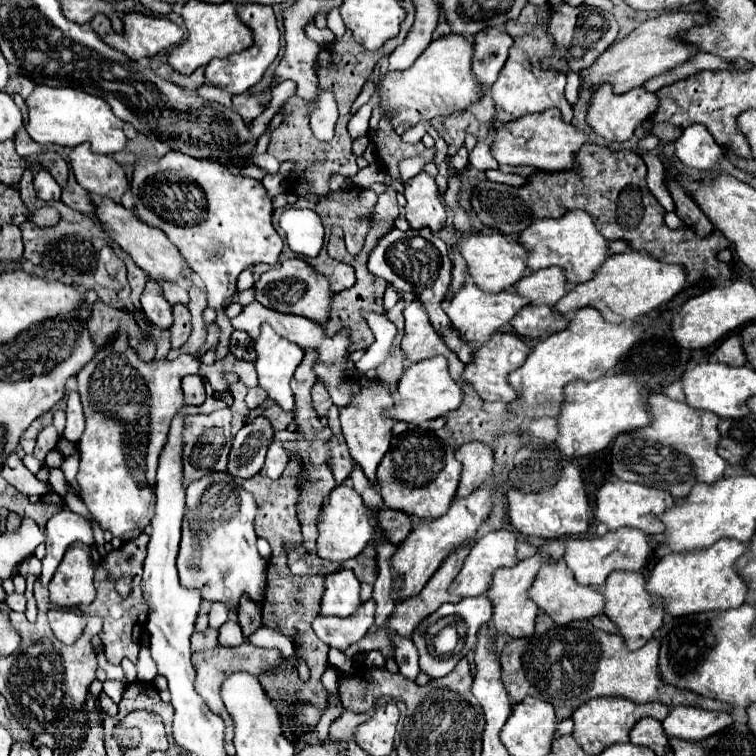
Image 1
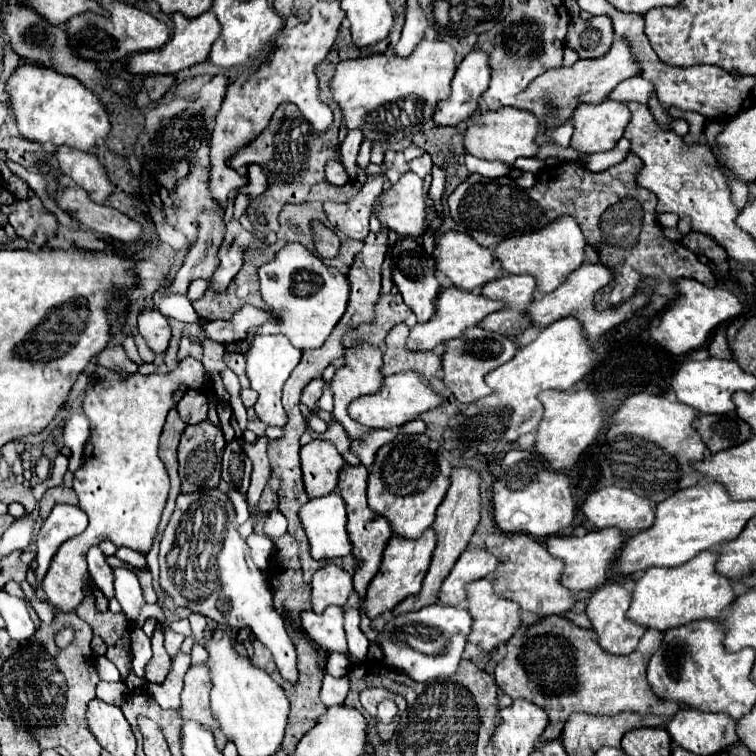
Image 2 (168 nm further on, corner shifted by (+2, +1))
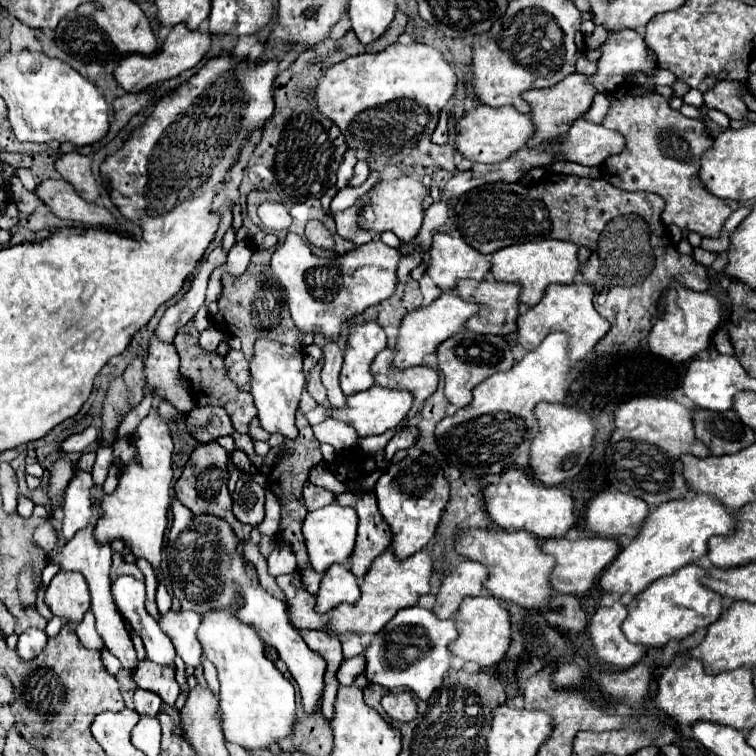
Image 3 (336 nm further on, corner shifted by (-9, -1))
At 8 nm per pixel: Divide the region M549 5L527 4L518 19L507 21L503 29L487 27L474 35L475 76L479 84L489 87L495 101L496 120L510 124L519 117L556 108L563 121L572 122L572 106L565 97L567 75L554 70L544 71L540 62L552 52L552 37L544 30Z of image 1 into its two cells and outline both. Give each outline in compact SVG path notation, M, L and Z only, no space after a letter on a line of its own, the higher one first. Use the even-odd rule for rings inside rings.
M527 4L518 19L507 21L503 30L511 34L514 44L503 69L489 86L491 97L495 101L496 120L510 124L519 117L541 113L546 109L556 108L560 111L563 121L572 122L574 116L572 106L565 97L567 75L554 70L544 71L540 62L552 52L552 37L544 30L548 19L549 5Z
M487 27L474 35L474 60L475 76L479 84L484 87L493 85L499 76L503 65L508 58L508 52L512 49L514 38L510 33L498 27Z

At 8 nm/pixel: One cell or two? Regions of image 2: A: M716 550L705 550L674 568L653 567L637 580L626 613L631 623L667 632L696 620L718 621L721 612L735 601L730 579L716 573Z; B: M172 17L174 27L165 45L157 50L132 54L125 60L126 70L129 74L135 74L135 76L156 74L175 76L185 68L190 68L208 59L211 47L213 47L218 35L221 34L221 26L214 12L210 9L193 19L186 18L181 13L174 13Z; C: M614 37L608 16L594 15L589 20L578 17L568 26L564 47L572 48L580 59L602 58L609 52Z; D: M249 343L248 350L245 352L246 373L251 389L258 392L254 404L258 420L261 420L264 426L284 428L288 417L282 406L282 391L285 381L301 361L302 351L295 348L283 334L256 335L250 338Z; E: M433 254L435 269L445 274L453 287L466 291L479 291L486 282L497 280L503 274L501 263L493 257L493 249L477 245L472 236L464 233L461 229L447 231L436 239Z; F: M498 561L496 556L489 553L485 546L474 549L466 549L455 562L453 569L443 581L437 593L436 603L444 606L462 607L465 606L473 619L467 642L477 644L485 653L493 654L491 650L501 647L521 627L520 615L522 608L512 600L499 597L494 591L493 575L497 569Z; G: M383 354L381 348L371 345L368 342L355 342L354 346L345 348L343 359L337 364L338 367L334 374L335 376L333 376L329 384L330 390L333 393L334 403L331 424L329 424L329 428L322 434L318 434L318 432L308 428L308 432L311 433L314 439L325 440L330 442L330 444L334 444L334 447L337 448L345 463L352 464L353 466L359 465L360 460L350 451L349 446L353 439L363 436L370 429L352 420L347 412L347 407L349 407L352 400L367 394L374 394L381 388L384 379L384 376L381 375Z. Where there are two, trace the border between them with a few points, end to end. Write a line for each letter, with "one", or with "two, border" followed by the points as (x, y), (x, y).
A: one
B: one
C: one
D: one
E: one
F: two, border (492, 576), (473, 580), (464, 588), (465, 605)
G: two, border (332, 417), (348, 433), (348, 438), (351, 441)

